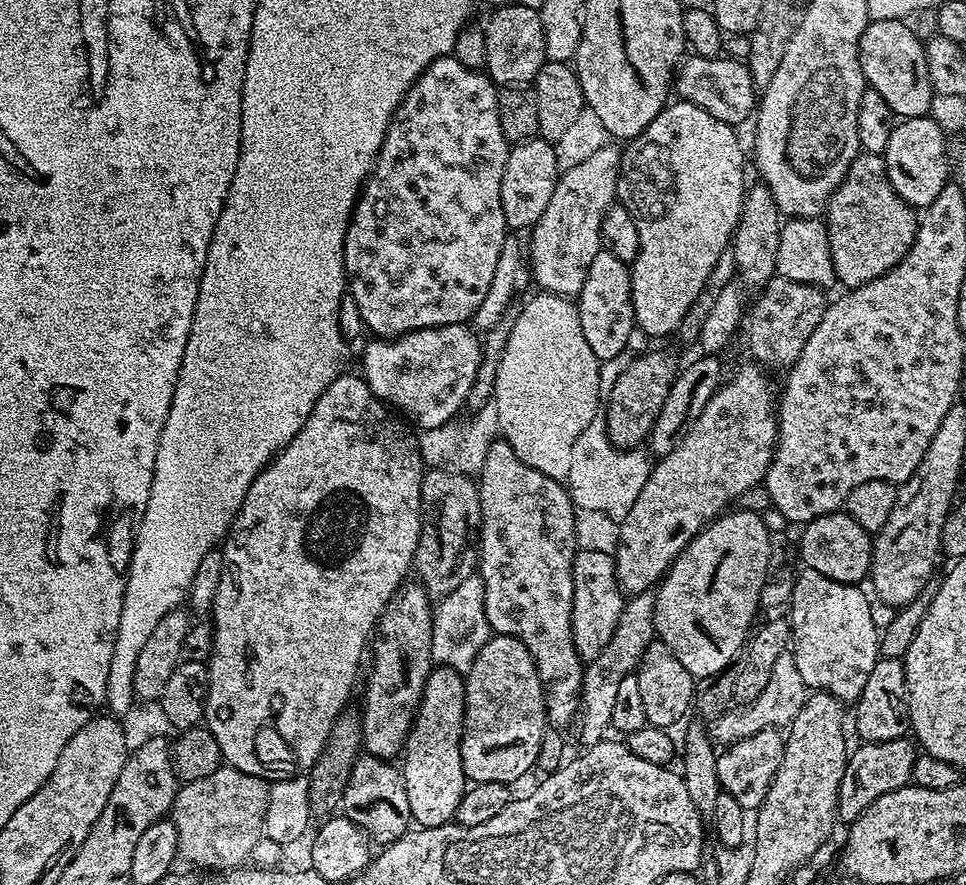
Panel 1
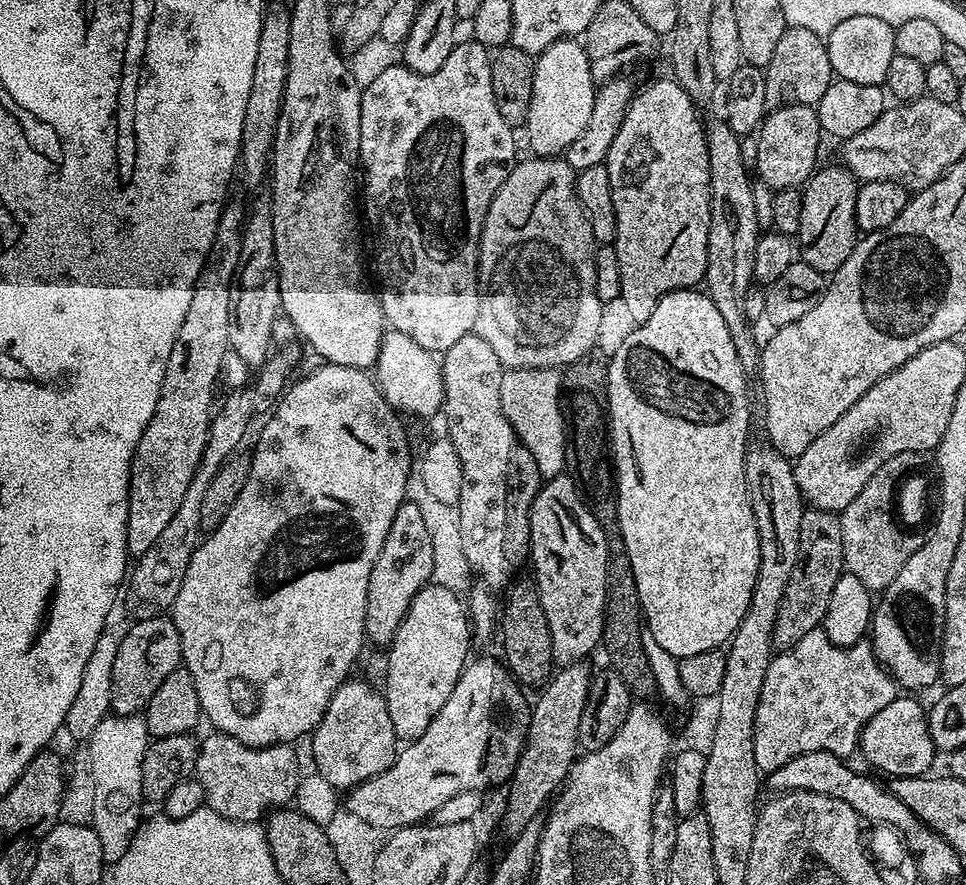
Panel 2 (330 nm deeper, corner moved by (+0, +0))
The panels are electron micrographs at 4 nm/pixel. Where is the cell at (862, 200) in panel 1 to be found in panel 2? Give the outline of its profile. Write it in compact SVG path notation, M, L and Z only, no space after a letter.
M817 167L802 191L802 226L798 233L798 256L803 263L814 266L814 270L831 274L837 272L850 258L858 243L856 227L856 190L858 181L847 168Z

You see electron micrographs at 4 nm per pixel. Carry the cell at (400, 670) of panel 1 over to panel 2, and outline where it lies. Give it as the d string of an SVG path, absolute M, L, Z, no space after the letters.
M416 502L400 504L394 514L394 522L390 522L386 542L382 542L382 550L374 562L374 570L370 570L364 619L364 635L369 645L391 645L398 626L402 626L410 610L412 600L422 589L428 587L433 570L433 543L430 542L420 505Z

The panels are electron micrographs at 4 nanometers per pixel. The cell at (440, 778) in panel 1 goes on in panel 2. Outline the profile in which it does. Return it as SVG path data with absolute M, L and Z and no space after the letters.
M432 582L412 600L402 626L398 626L387 649L388 673L384 676L384 688L382 687L384 701L390 710L390 722L394 722L397 741L411 742L426 734L426 726L430 726L438 710L446 706L446 698L450 698L458 678L464 673L465 664L469 663L468 647L472 644L472 636L474 637L474 628L470 623L465 601L454 590Z

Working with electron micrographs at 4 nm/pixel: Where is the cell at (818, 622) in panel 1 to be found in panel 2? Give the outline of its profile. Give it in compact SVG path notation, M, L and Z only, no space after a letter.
M897 697L892 700L891 704L879 711L874 718L864 724L864 728L860 733L859 749L865 758L874 766L878 766L882 771L888 772L889 777L897 776L922 776L927 775L933 768L934 755L936 749L933 746L932 736L929 734L927 713L924 706L912 699Z

